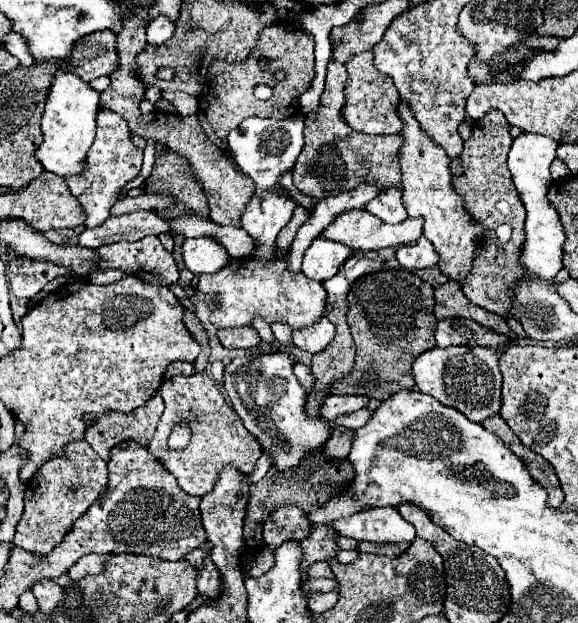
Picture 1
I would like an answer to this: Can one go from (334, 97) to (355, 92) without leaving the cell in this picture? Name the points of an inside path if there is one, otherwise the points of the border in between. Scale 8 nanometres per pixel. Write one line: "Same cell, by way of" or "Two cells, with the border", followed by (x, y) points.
Two cells, with the border (345, 64), (348, 80), (344, 89), (345, 105), (342, 109), (344, 121), (359, 134), (389, 135), (400, 132)

